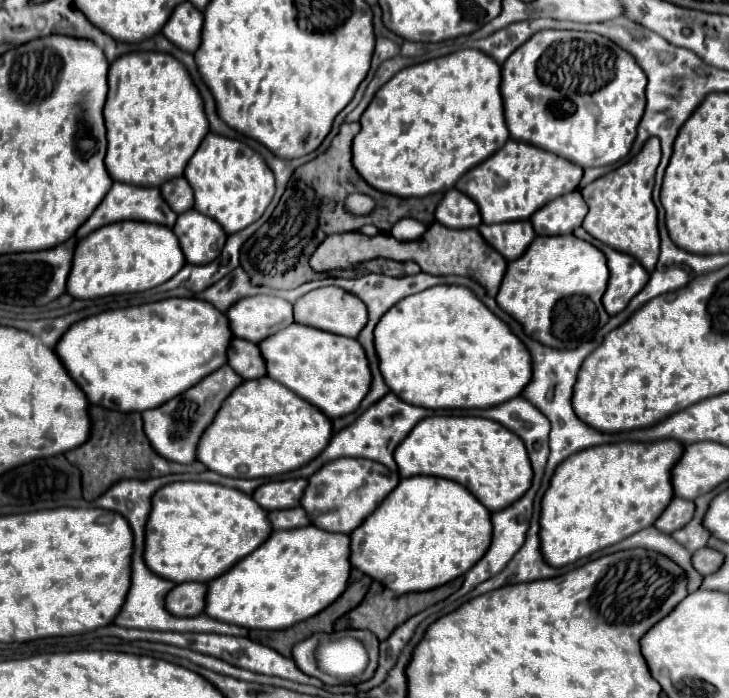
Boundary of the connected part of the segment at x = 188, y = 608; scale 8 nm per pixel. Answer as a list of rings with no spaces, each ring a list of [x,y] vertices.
[[[180,583],[166,597],[166,609],[178,617],[194,617],[204,613],[206,583]]]

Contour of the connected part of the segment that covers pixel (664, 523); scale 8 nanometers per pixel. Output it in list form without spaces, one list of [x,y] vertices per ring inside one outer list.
[[[674,497],[674,499],[670,501],[670,505],[666,507],[666,511],[656,519],[654,525],[656,525],[662,533],[674,533],[674,531],[678,531],[680,527],[684,527],[692,517],[694,517],[694,501]]]

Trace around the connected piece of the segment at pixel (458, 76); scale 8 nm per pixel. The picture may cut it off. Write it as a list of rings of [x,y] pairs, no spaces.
[[[462,49],[438,59],[430,59],[398,71],[378,89],[360,119],[360,133],[354,137],[354,167],[378,191],[398,197],[424,197],[448,191],[474,165],[488,159],[508,139],[504,107],[500,95],[500,65],[486,53]]]

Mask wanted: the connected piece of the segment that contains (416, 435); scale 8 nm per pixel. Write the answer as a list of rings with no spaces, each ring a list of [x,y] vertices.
[[[426,417],[396,447],[394,459],[400,477],[434,475],[452,479],[468,487],[490,511],[510,507],[532,485],[532,467],[520,437],[484,417]]]

